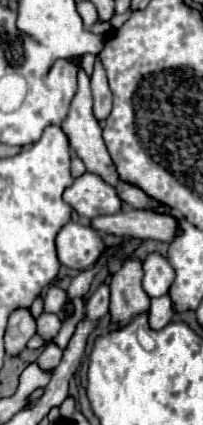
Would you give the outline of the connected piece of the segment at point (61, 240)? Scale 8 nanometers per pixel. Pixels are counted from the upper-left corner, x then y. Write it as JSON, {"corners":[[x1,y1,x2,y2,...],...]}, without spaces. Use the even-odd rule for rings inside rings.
{"corners":[[69,222,57,234,57,256,67,268,87,270,103,254,105,244,99,232,93,232,89,224]]}

